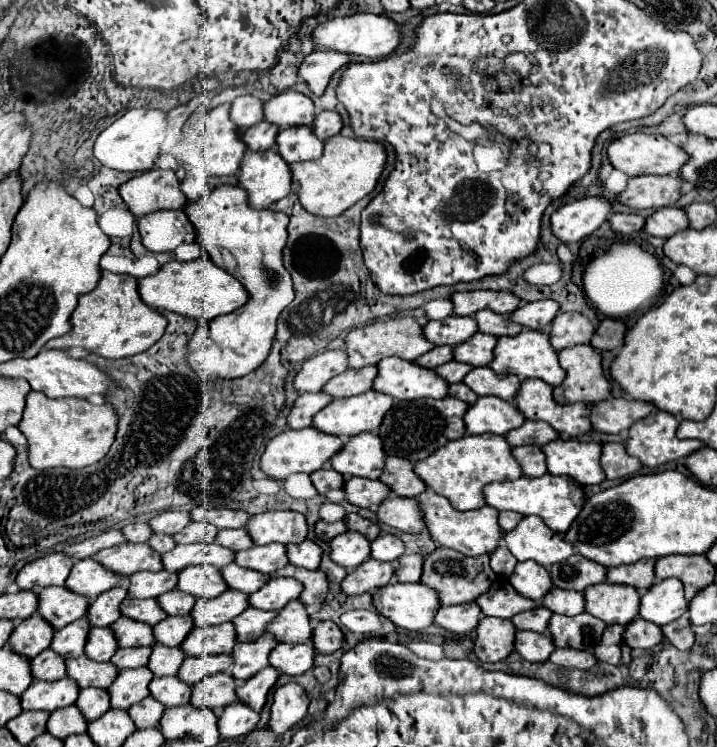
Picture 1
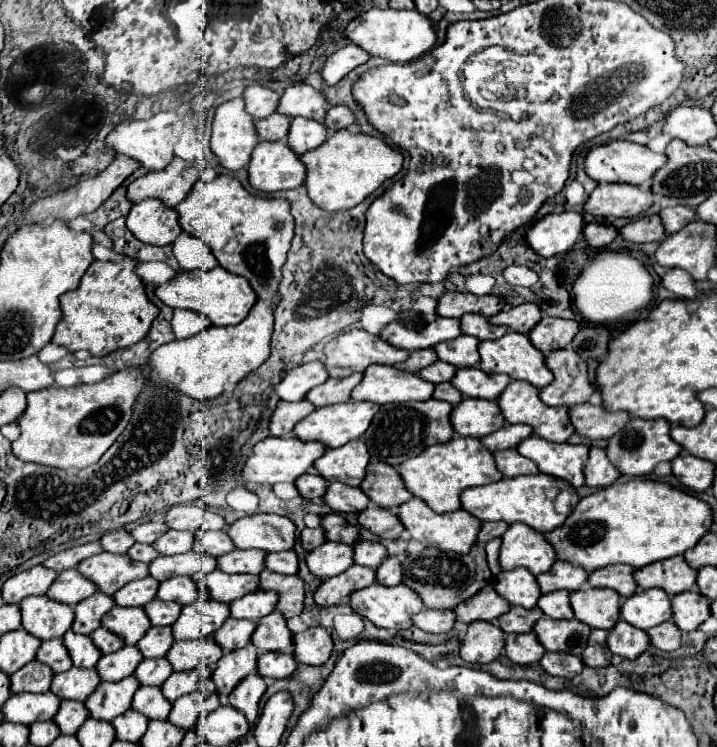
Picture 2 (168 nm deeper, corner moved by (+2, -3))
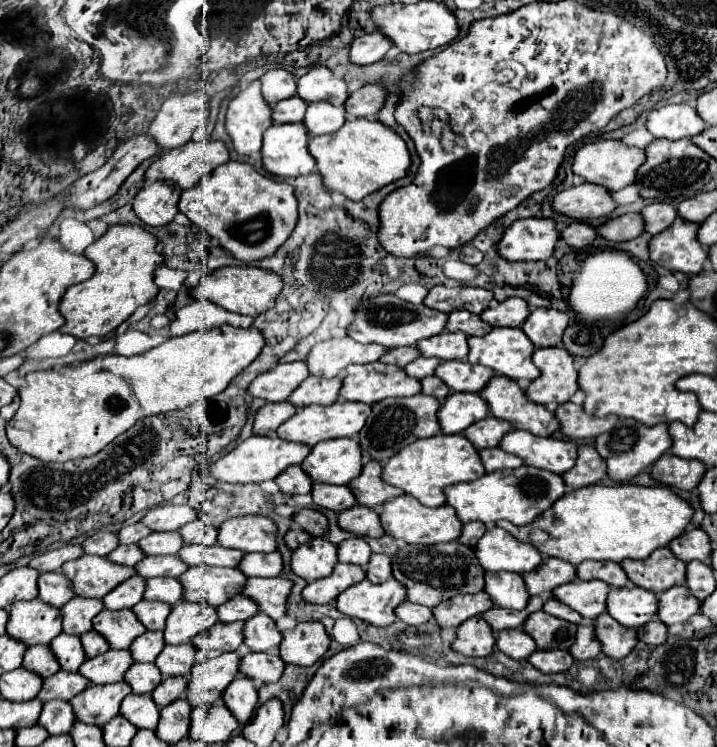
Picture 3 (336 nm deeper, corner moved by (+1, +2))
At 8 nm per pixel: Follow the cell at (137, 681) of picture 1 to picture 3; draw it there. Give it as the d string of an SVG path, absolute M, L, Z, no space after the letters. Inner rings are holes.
M126 682L110 684L110 686L88 686L82 694L74 696L70 700L76 720L104 726L108 720L112 720L118 710L120 702L130 694L130 686Z

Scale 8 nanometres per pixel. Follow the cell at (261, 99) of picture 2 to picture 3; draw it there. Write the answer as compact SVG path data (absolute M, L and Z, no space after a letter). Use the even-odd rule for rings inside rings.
M284 68L266 72L260 78L260 82L262 82L262 94L264 94L266 102L270 102L270 106L296 94L296 76Z

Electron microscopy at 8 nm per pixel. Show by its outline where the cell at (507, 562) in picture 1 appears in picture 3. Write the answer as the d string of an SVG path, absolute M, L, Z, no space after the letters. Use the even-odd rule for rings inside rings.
M618 484L570 490L531 524L517 527L507 520L501 520L496 525L510 532L520 542L535 546L540 554L560 558L570 562L572 566L578 566L584 560L622 562L624 558L648 558L658 546L668 546L672 538L678 538L690 518L690 504L680 500L666 486L646 488L634 484Z

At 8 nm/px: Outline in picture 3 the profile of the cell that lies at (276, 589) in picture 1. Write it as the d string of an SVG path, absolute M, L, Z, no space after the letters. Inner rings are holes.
M236 594L234 598L230 598L222 606L218 606L216 612L218 612L218 622L222 622L222 624L240 622L240 620L246 622L248 618L252 618L258 612L258 606L254 606L254 602L250 602L250 598Z

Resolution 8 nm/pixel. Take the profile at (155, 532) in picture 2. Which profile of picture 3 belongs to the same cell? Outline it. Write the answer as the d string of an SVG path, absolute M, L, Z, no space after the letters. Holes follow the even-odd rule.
M140 522L136 524L130 524L130 526L124 526L120 532L118 532L118 542L120 544L136 544L140 538L148 536L150 530L146 530L146 526L142 526Z

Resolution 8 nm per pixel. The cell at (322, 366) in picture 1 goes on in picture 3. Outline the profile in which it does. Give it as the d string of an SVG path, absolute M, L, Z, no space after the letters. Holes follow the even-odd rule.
M302 360L290 364L278 364L276 368L254 378L254 382L248 386L248 394L254 398L264 398L266 402L282 402L308 376L310 372L306 370L306 362ZM268 396L282 396L282 398L268 398Z

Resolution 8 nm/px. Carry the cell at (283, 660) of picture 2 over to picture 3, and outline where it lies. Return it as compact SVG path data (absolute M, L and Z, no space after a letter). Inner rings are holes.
M246 654L242 656L240 662L240 674L248 676L254 682L262 682L262 684L270 684L270 682L278 682L282 672L284 672L284 662L280 656L276 654Z

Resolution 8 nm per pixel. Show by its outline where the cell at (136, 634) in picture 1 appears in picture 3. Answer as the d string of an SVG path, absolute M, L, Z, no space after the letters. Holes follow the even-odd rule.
M90 630L90 632L82 634L80 640L82 640L82 646L84 646L86 658L94 658L94 656L98 656L98 654L102 654L102 652L106 652L110 648L108 642L102 636L96 634L96 630Z

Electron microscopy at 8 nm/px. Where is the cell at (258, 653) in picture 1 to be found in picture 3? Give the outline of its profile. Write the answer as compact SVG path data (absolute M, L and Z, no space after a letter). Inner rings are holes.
M232 652L232 654L220 654L216 658L208 658L202 664L194 664L186 694L190 706L196 708L200 704L218 702L226 686L238 674L238 662L240 656Z

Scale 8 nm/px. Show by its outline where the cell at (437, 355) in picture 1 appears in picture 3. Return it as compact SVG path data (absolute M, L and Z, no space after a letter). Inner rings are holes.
M410 346L410 348L394 348L394 350L388 350L380 358L380 362L384 362L384 364L396 364L396 366L404 368L408 362L416 360L418 356L420 356L418 354L418 348L414 348L414 346Z

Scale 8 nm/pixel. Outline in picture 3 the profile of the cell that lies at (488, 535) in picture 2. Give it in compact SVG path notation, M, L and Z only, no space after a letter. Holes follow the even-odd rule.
M468 522L462 526L462 534L458 538L460 544L466 544L466 546L476 546L478 538L486 532L486 526L482 526L482 522Z

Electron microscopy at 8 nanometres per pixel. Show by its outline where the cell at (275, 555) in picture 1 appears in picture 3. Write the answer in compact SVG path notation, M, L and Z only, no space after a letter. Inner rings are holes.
M182 546L178 558L188 566L230 566L236 568L242 560L240 550L230 550L222 546Z

